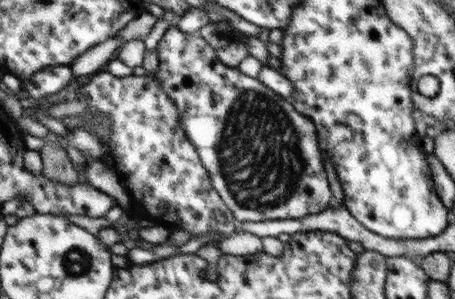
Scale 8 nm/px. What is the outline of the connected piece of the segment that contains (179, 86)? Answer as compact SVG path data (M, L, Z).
M172 24L158 41L156 52L158 55L159 65L157 71L152 75L154 79L161 79L165 83L165 92L173 95L177 99L177 107L181 107L181 122L188 138L196 146L204 166L207 168L212 180L213 186L222 196L224 202L232 210L233 216L237 222L265 222L275 219L301 219L306 216L321 213L328 207L339 206L333 198L333 191L327 181L327 172L325 172L322 153L319 149L318 133L316 125L301 112L294 109L293 104L281 97L272 89L269 89L259 78L253 78L243 74L239 68L232 68L221 63L216 56L215 50L199 34L185 33L175 24Z

